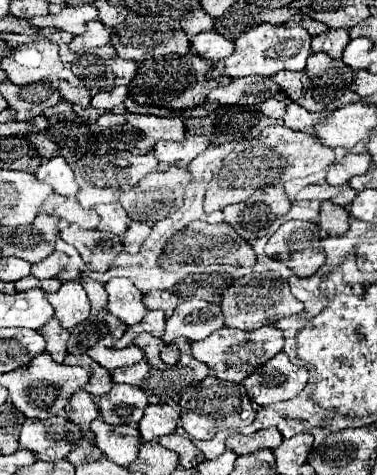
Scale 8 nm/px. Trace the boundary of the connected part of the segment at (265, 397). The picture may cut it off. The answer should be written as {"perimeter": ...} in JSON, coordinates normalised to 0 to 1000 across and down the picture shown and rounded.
{"perimeter":[[[745,739],[682,781],[671,781],[639,811],[650,815],[671,848],[703,857],[719,848],[761,844],[798,827],[814,806],[814,794],[814,777],[777,768],[767,752]]]}

